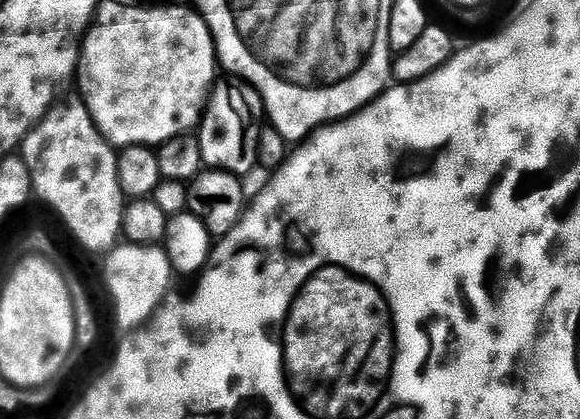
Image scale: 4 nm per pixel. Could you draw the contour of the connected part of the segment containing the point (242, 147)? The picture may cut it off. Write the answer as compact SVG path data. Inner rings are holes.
M235 77L229 78L227 80L229 83L223 83L223 81L217 82L213 86L210 92L210 98L204 108L204 114L198 124L198 138L200 140L200 158L202 160L203 166L208 169L215 169L217 171L229 171L231 175L237 177L245 177L256 167L256 154L260 151L260 126L265 126L266 123L266 112L264 109L264 102L260 99L260 94L255 91L251 85L244 82L242 79L237 79Z

